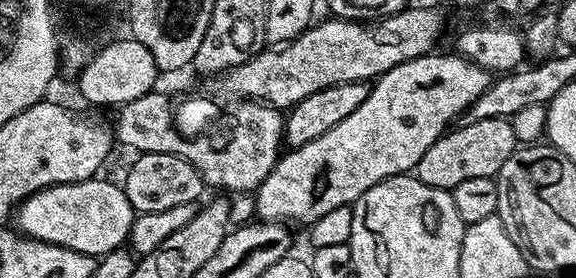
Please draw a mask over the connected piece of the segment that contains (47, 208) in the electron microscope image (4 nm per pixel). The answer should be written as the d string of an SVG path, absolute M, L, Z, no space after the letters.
M93 176L69 186L52 186L29 196L18 207L19 229L29 238L64 246L93 256L119 250L129 241L134 211L123 189L112 182L99 182Z

